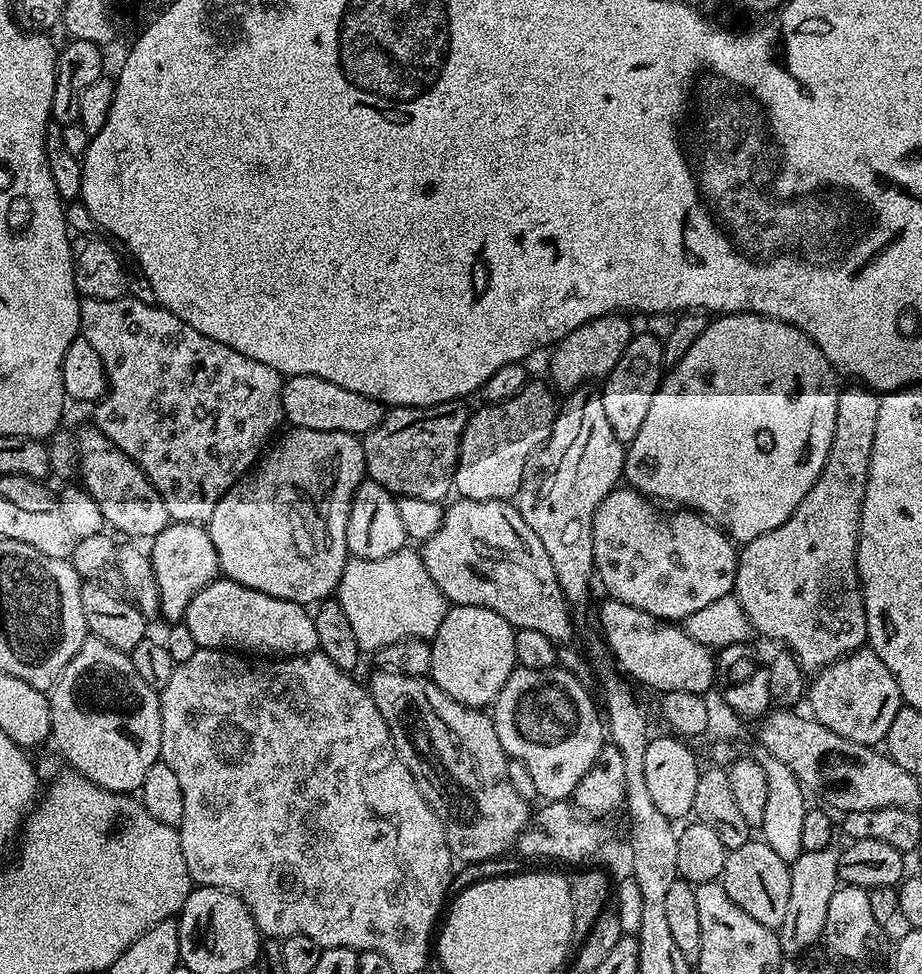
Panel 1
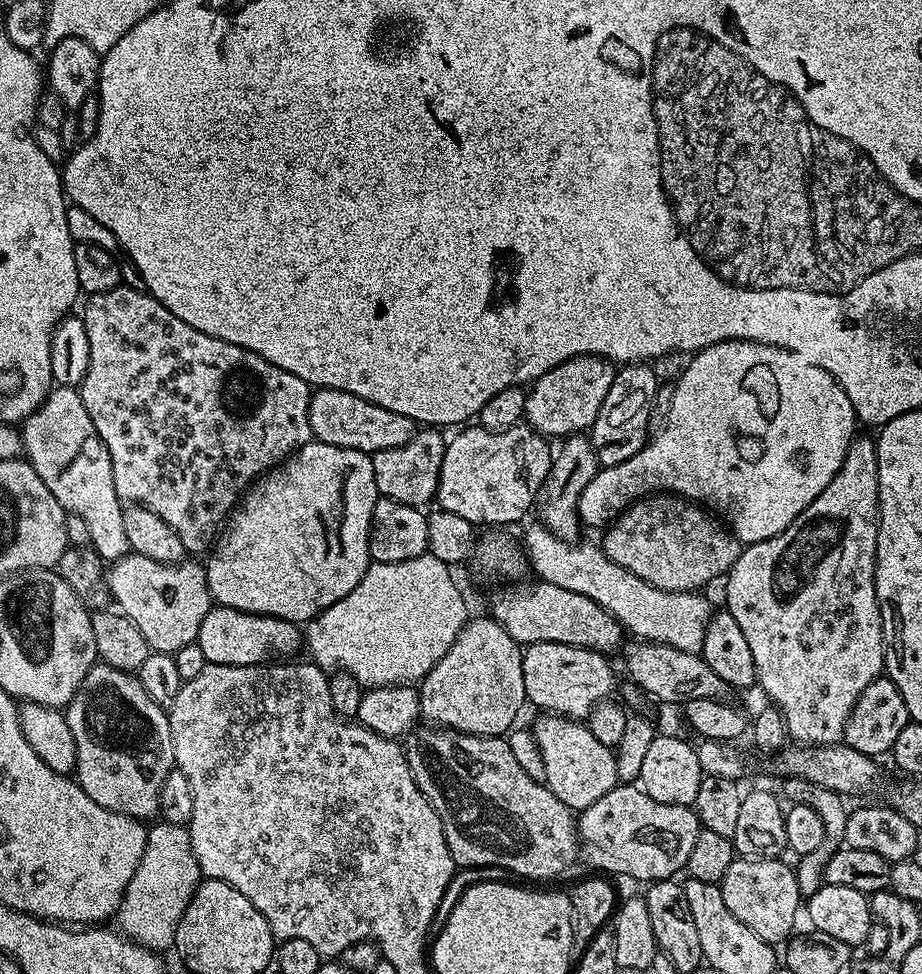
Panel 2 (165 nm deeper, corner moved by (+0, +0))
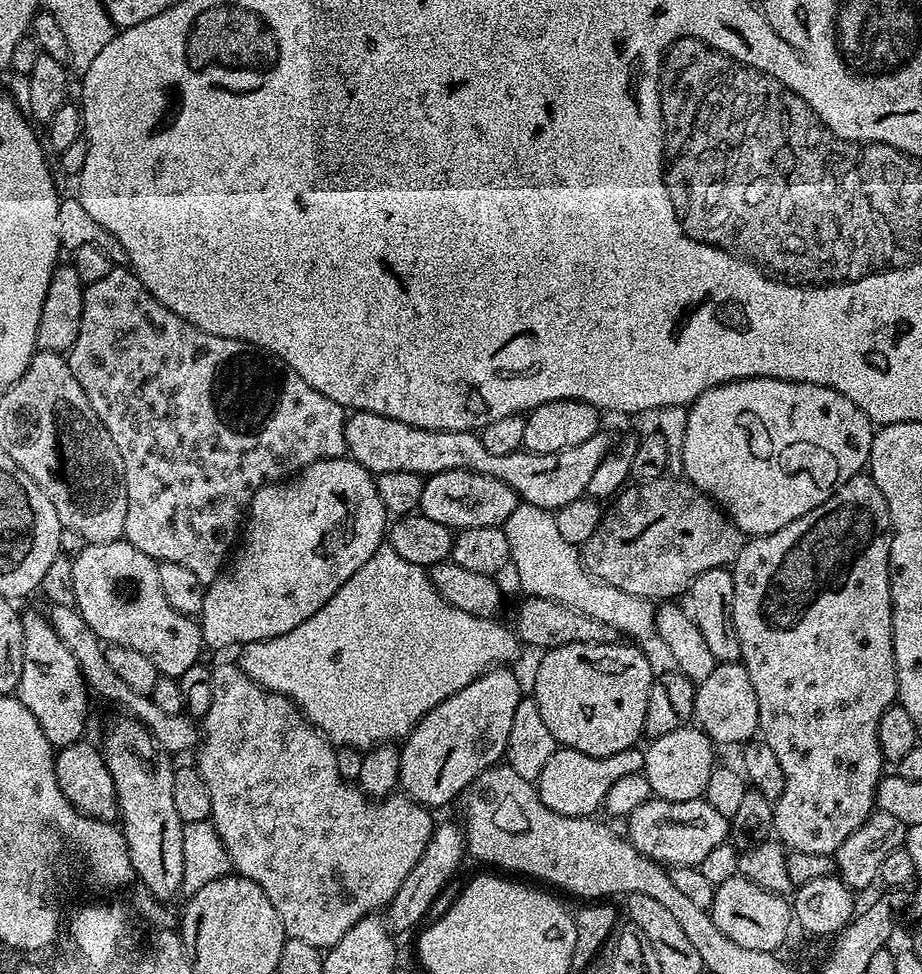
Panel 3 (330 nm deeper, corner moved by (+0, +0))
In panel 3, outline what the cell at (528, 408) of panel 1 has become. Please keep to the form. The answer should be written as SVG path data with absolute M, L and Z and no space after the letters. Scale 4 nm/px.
M446 470L442 474L427 477L422 490L419 511L442 526L459 530L461 528L499 528L516 512L518 497L516 491L506 482L466 470Z

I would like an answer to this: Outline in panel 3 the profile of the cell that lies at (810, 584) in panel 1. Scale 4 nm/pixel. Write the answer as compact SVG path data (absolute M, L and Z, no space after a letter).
M871 475L852 476L833 496L826 498L822 506L802 514L802 518L782 526L782 530L774 530L765 536L751 537L730 568L734 578L734 630L740 643L740 660L750 674L750 683L754 686L754 694L758 698L758 732L768 743L770 750L774 750L778 757L778 766L782 766L782 774L786 778L786 786L774 802L772 827L785 849L794 852L832 856L836 845L846 842L846 838L850 838L850 834L854 834L854 830L858 830L858 826L862 826L862 822L866 822L866 818L876 808L876 788L886 772L886 761L878 742L878 726L882 722L882 714L886 714L886 710L898 700L892 641L892 587L888 573L891 531L892 519L882 490L878 490Z

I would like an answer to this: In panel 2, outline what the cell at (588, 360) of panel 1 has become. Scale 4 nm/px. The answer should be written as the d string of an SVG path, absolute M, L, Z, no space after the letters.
M575 356L554 366L554 370L546 370L546 374L533 380L527 389L524 420L528 427L545 438L567 438L587 433L598 410L602 410L602 402L606 402L606 393L617 371L617 365L603 356Z

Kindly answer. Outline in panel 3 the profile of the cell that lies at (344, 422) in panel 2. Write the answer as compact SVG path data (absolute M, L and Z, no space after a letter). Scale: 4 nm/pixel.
M352 412L344 421L344 433L346 434L347 455L357 460L368 472L379 474L381 472L409 472L422 477L442 474L446 470L466 470L477 472L483 476L489 476L495 480L506 482L516 491L517 497L536 508L549 508L555 510L566 506L566 502L574 502L579 496L585 495L590 486L590 478L594 478L594 470L598 470L598 464L606 458L606 454L612 451L614 440L606 434L607 431L595 432L586 442L578 442L578 446L558 450L550 454L538 454L521 450L514 454L490 454L486 446L482 446L479 435L476 432L435 432L434 430L422 430L418 426L410 426L406 422L398 422L394 418L386 418L382 414L373 412Z

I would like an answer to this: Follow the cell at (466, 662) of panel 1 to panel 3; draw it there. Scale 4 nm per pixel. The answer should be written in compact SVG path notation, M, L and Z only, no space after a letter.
M493 666L470 686L450 694L412 727L399 749L399 787L411 800L437 810L457 799L488 768L505 759L514 710L522 699L520 680L508 666Z

